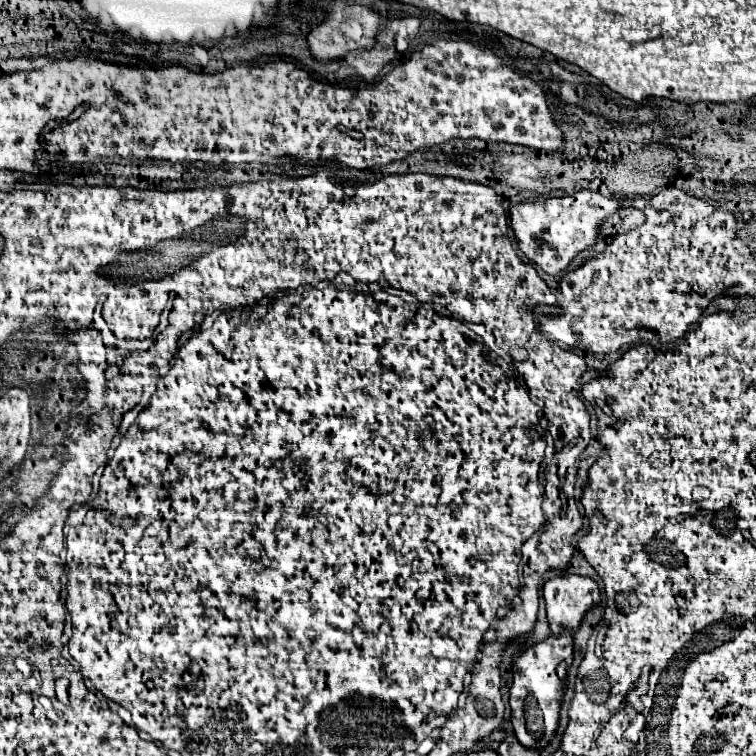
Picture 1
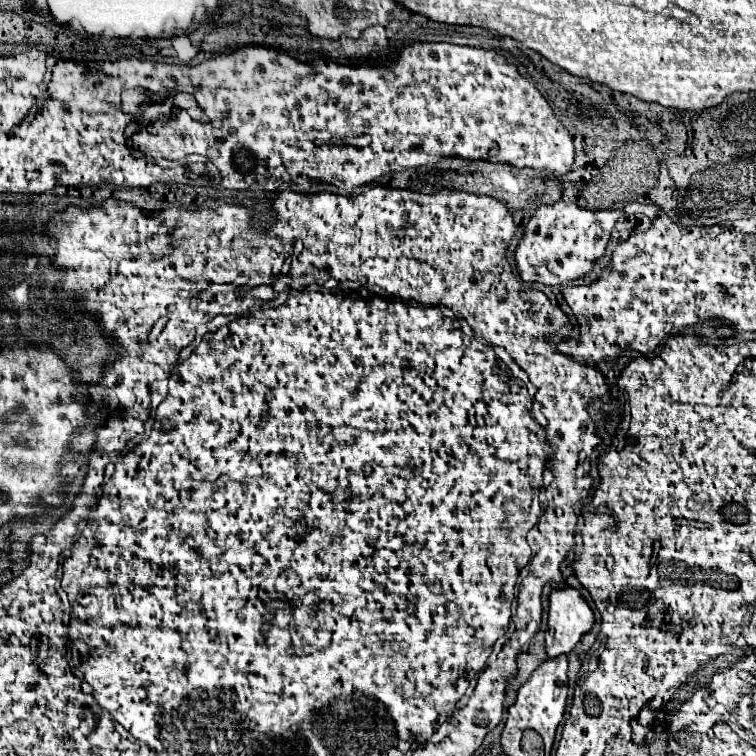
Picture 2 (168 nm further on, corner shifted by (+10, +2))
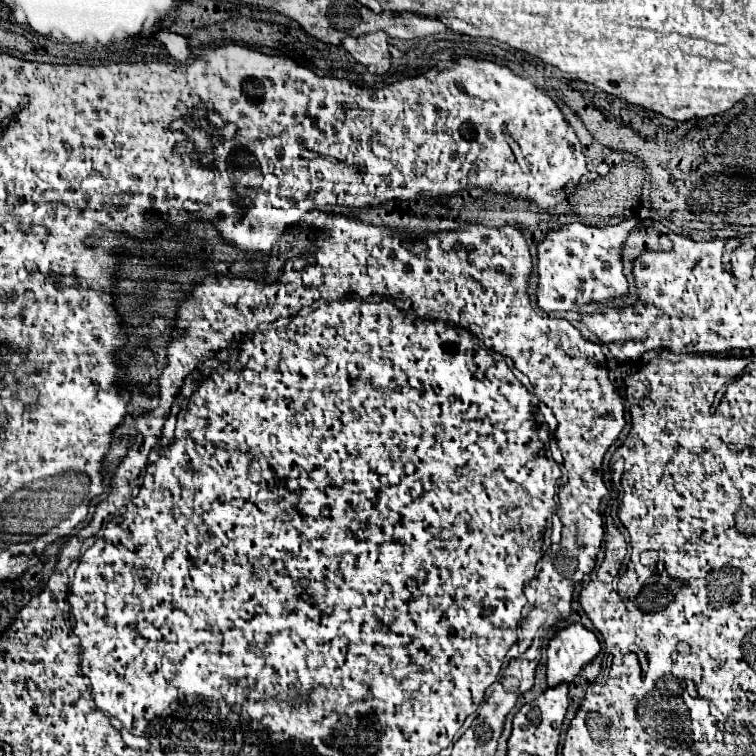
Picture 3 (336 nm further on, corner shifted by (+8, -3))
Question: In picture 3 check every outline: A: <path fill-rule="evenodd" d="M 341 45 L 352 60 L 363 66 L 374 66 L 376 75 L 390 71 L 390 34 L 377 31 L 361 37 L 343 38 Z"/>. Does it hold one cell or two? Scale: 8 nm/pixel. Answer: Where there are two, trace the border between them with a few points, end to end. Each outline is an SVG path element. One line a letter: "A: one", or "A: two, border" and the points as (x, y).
A: one

